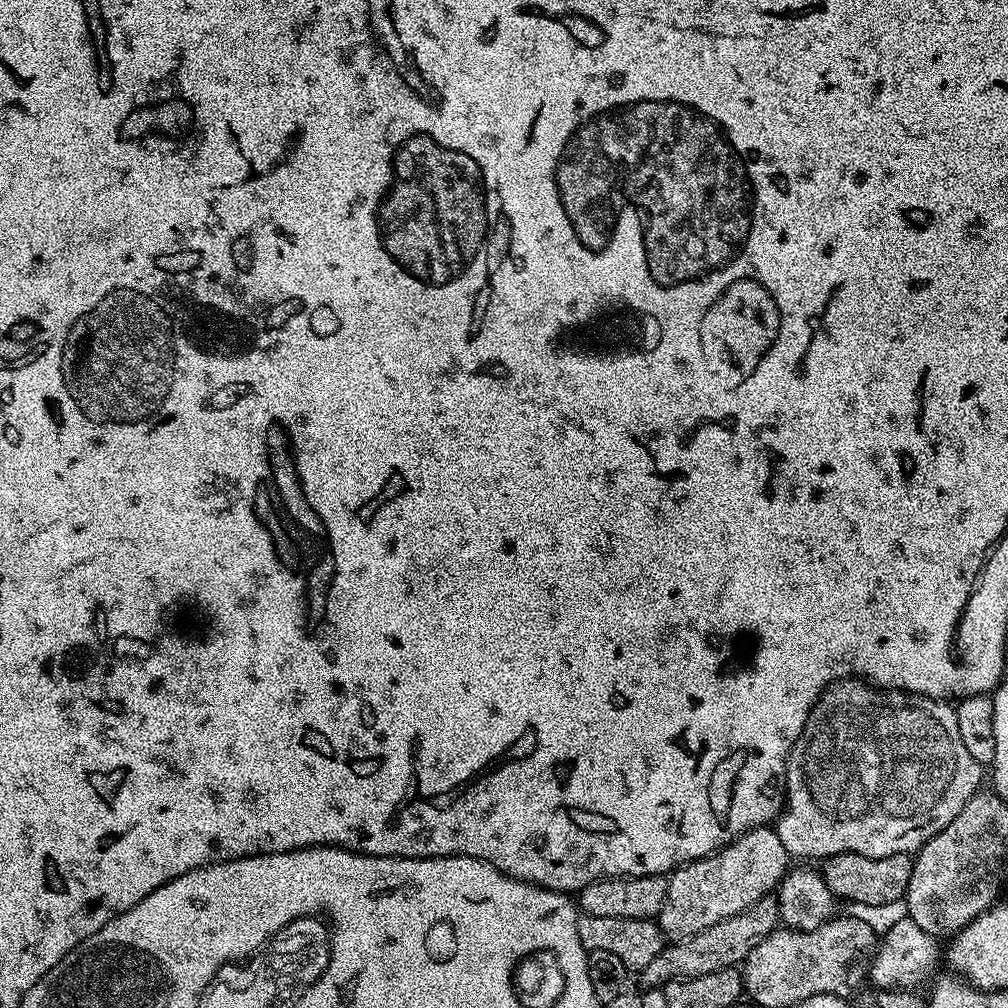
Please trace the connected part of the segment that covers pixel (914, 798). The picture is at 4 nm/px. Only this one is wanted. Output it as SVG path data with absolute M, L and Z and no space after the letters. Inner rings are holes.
M849 678L829 684L824 693L816 700L810 710L806 726L796 739L796 745L788 755L788 775L786 777L786 795L784 810L775 821L774 827L778 838L782 838L782 846L786 846L789 857L820 856L827 858L834 854L862 854L866 858L886 858L890 854L915 854L919 852L927 840L934 838L954 818L958 818L962 806L970 802L975 792L981 791L986 780L985 769L966 751L962 743L962 734L958 734L958 718L955 707L948 700L935 700L929 696L921 696L919 692L897 692L875 687L863 679Z

